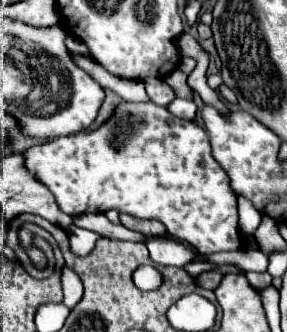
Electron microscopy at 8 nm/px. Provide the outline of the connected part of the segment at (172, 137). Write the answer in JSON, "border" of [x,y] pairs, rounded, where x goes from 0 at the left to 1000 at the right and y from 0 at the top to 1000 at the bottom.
{"border":[[[422,304],[401,322],[394,346],[345,389],[331,389],[331,395],[282,395],[282,401],[261,401],[261,407],[185,419],[185,425],[150,431],[150,437],[122,437],[122,443],[94,449],[87,491],[122,521],[122,533],[178,569],[178,581],[199,599],[206,630],[220,642],[247,648],[247,654],[282,648],[282,642],[366,642],[380,630],[408,630],[415,642],[443,642],[443,648],[463,648],[463,654],[484,654],[484,660],[547,660],[547,666],[561,666],[575,678],[582,702],[596,702],[596,708],[610,708],[610,714],[624,714],[638,726],[659,726],[700,768],[763,762],[763,756],[833,756],[833,750],[854,744],[840,696],[833,696],[833,672],[826,672],[826,587],[812,581],[812,569],[798,557],[791,521],[763,503],[763,491],[749,491],[749,479],[735,467],[735,431],[721,419],[721,395],[686,364],[652,364],[652,358],[610,352],[603,340],[582,334],[582,322],[554,322],[533,304],[512,304],[512,310],[443,310],[443,304]]]}

